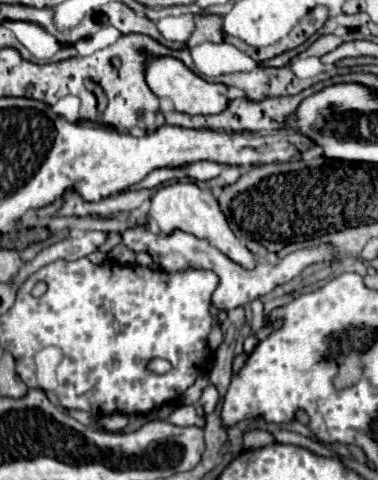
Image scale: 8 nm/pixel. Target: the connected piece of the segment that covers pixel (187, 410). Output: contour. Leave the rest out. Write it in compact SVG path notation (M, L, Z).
M186 404L178 406L178 408L170 414L168 422L170 422L170 424L174 424L174 426L194 426L194 424L204 426L204 424L206 424L206 422L204 422L204 418L200 418L200 416L196 414L194 406L186 406Z

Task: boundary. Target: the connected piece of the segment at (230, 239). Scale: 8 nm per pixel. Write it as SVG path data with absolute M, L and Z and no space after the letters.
M174 182L174 184L164 184L156 190L156 194L152 196L152 206L150 206L150 220L156 222L156 226L160 228L160 232L170 234L172 230L182 230L182 232L190 232L198 238L208 240L212 246L216 246L220 252L224 252L230 260L234 260L236 264L244 266L244 268L252 268L256 264L254 254L234 236L234 232L230 230L230 226L226 224L226 218L222 216L222 210L218 208L216 198L208 192L198 188L194 182Z

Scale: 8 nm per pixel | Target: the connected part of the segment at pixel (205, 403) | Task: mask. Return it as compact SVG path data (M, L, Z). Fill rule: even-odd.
M208 384L208 386L204 388L198 404L204 408L206 414L210 414L210 412L216 408L216 404L218 404L218 390L216 390L212 384Z

